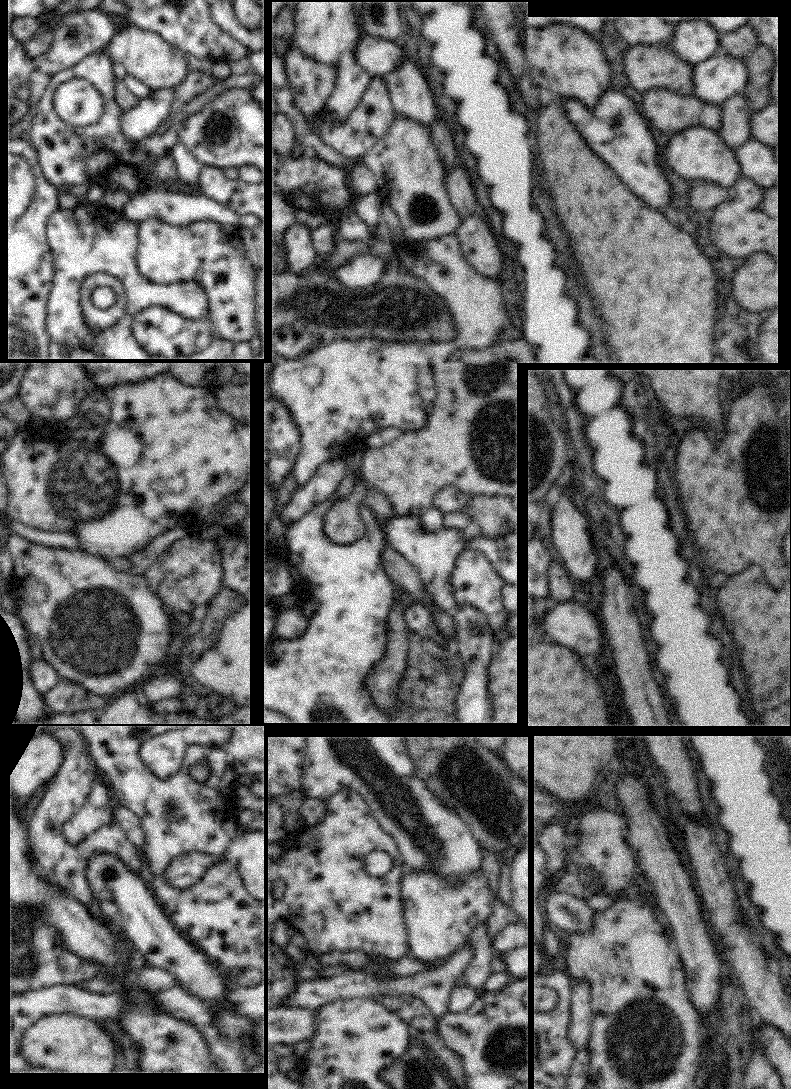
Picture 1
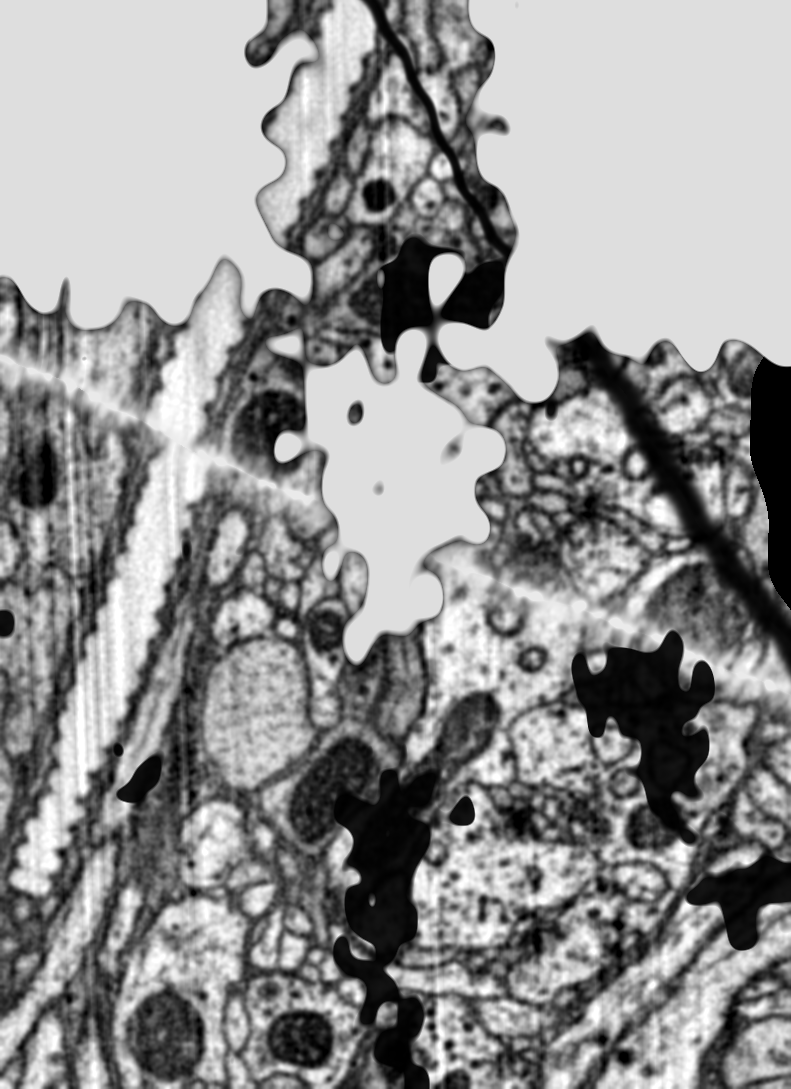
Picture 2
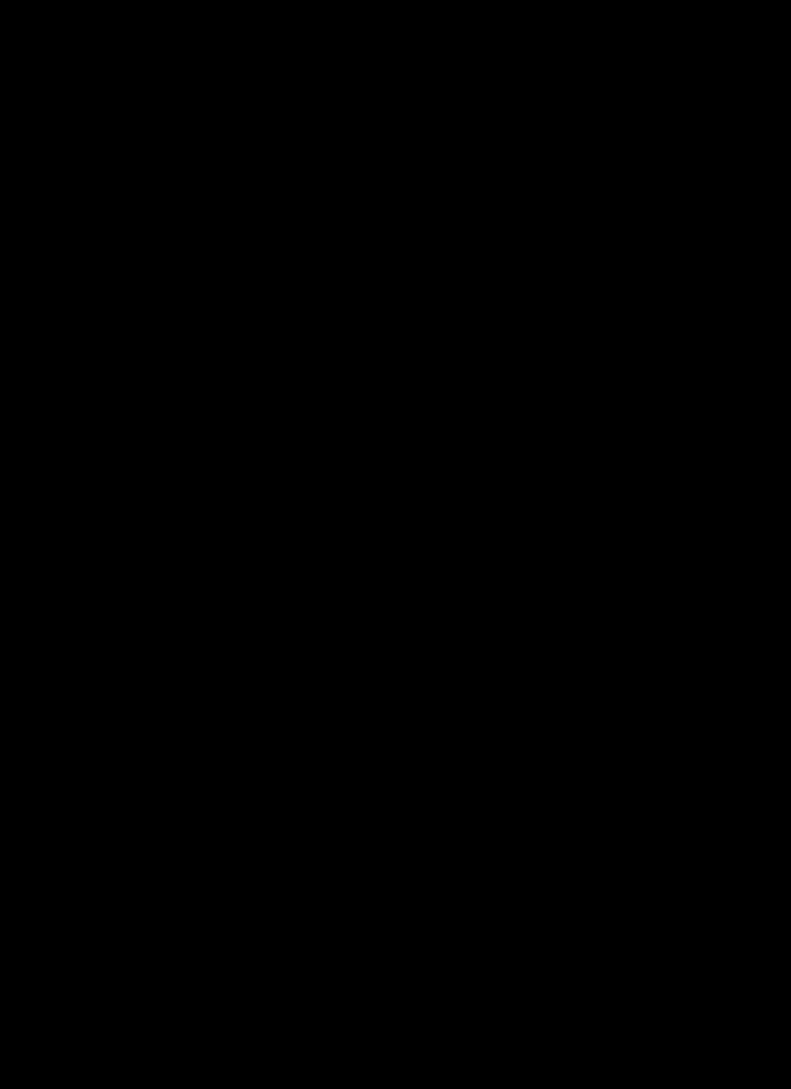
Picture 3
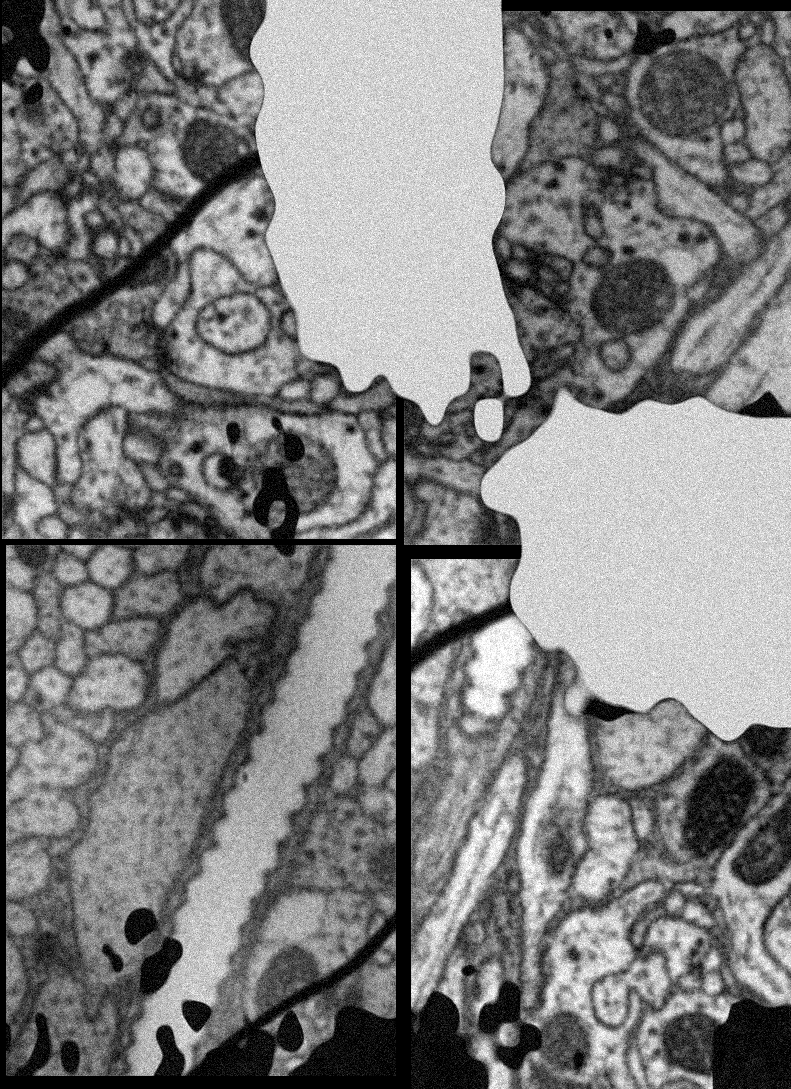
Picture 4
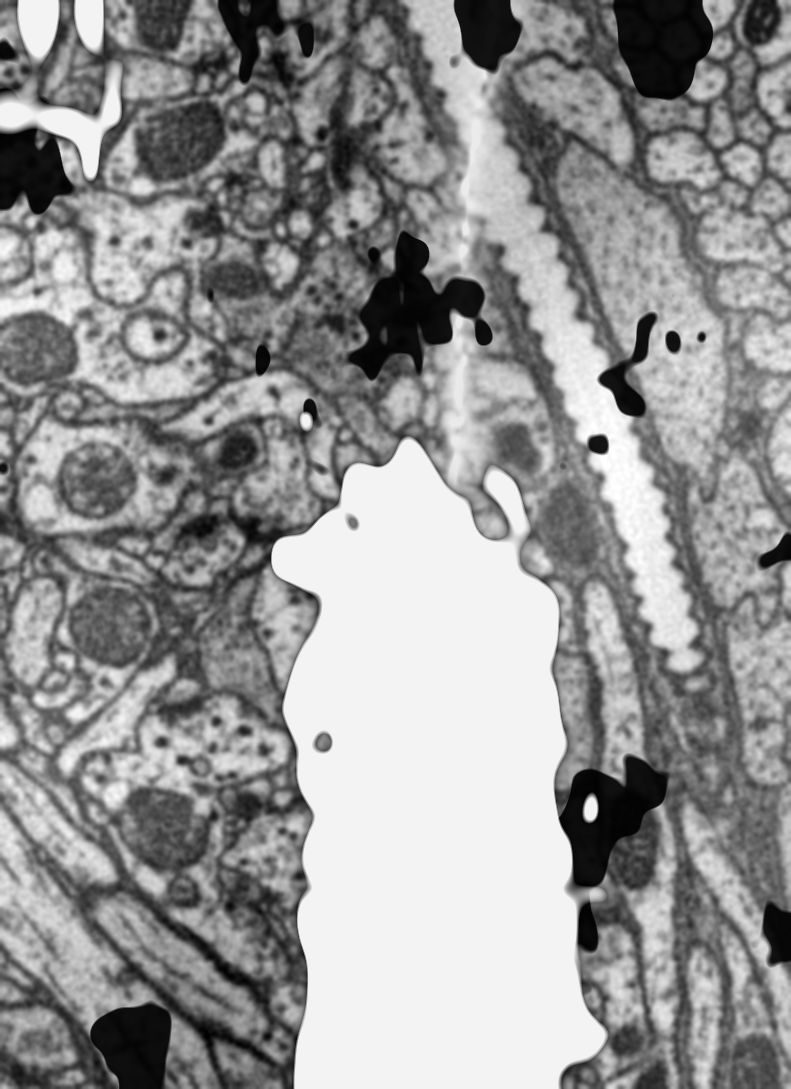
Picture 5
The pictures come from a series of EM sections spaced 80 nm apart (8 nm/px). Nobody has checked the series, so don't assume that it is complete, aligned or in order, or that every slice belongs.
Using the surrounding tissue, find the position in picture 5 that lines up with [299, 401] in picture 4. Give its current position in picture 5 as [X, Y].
[92, 407]

